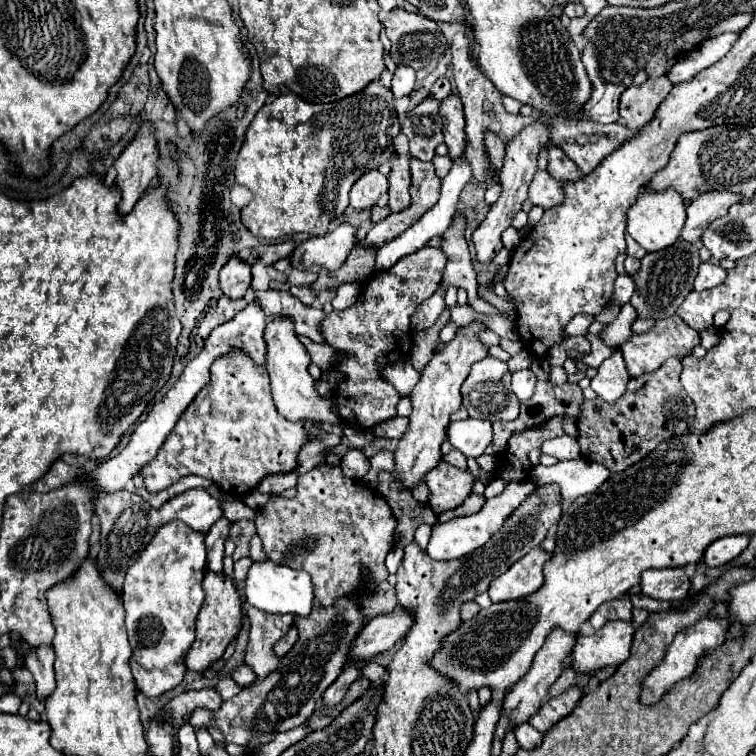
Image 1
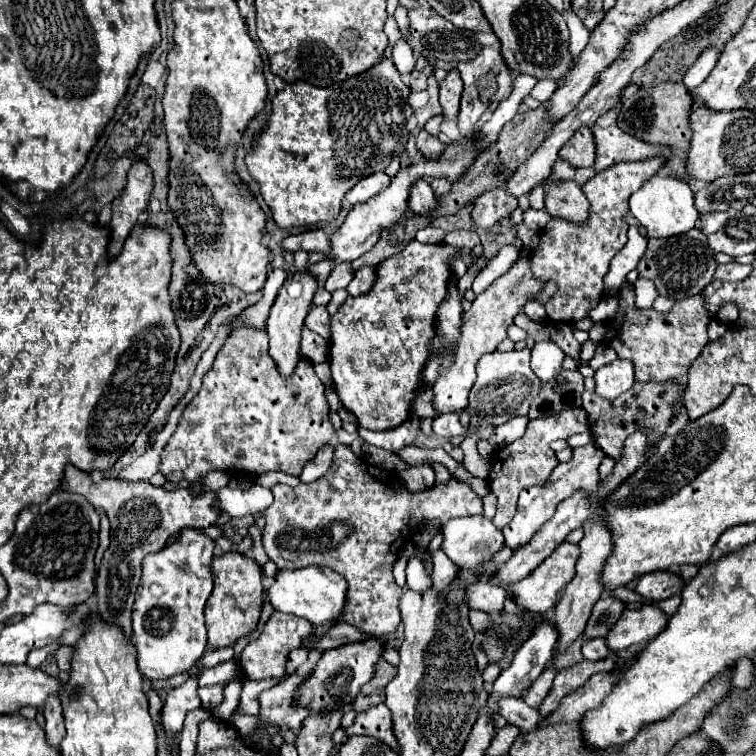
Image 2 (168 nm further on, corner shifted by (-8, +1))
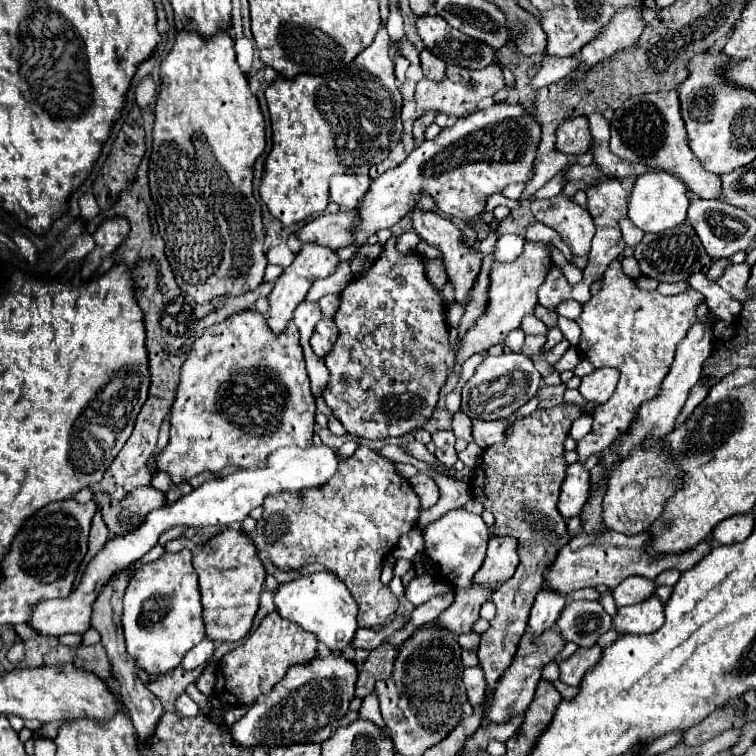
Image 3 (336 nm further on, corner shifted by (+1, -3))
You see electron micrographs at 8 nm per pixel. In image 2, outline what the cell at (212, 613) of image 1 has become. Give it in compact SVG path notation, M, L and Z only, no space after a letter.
M229 551L219 557L213 557L211 573L215 583L205 607L205 625L209 633L207 647L219 649L233 645L239 637L245 637L257 629L263 605L263 583L261 583L263 569L257 561L245 557L243 553Z

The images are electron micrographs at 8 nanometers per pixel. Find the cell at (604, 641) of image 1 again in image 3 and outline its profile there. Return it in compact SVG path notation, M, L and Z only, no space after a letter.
M656 595L638 605L620 607L612 617L612 629L618 635L648 635L664 623L664 605Z

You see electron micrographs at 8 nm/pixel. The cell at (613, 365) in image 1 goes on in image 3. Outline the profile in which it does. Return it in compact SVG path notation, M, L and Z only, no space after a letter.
M612 367L596 369L594 373L582 377L582 385L578 391L582 393L584 399L602 405L612 397L616 383L618 383L618 377L620 377L620 371L616 371Z

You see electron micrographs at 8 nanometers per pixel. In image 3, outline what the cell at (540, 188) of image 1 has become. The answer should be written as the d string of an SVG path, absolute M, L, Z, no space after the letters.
M560 193L554 199L532 201L532 213L536 221L556 229L574 255L588 255L594 237L594 223L584 207Z

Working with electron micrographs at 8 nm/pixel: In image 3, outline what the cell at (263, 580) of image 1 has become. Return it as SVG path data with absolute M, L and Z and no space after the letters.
M328 571L302 575L294 581L282 583L274 593L274 605L282 619L302 625L306 631L314 633L318 641L324 643L330 651L344 651L352 641L354 631L358 629L356 601L352 599L346 585Z

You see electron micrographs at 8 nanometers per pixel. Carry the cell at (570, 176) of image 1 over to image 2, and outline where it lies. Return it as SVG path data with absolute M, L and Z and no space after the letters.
M581 127L559 151L559 157L569 161L573 167L593 167L595 143L591 127Z

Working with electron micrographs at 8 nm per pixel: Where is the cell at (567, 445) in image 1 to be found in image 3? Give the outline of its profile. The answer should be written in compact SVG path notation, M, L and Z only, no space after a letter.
M582 415L580 419L576 419L576 423L572 423L570 437L580 441L582 437L586 437L590 433L590 427L592 427L592 419L588 419L588 415Z

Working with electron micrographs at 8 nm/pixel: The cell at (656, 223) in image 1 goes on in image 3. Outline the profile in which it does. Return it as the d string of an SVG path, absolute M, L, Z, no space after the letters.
M654 171L648 175L640 175L636 177L636 183L630 195L628 219L644 233L662 233L666 229L674 229L676 225L686 221L686 211L690 205L686 193L688 191L684 183L666 171Z

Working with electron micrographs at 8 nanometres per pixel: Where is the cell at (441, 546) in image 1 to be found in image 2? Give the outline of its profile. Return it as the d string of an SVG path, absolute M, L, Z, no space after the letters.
M483 515L451 519L441 527L441 551L459 567L483 575L481 565L503 547L503 533Z

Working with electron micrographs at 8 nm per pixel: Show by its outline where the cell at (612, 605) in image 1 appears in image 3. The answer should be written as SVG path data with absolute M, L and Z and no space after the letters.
M572 601L558 619L562 637L578 647L592 647L596 639L612 629L612 619L600 601Z

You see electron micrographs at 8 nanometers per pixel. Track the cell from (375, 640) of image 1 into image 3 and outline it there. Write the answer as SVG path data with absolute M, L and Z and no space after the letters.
M330 653L328 657L314 657L304 665L296 665L288 669L288 675L280 681L280 687L274 687L268 695L256 699L256 703L248 709L248 713L234 723L232 739L240 743L240 747L284 747L292 743L322 743L328 739L340 725L340 719L348 713L348 705L354 699L354 687L358 681L358 669L352 659L346 659L342 653Z

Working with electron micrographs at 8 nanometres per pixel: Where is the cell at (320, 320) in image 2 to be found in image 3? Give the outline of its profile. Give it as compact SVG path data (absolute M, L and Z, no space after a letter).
M324 317L324 319L320 319L320 323L314 329L314 333L310 337L310 345L312 345L312 349L318 357L324 358L328 355L328 351L332 349L336 337L338 337L338 329L336 329L334 321Z

